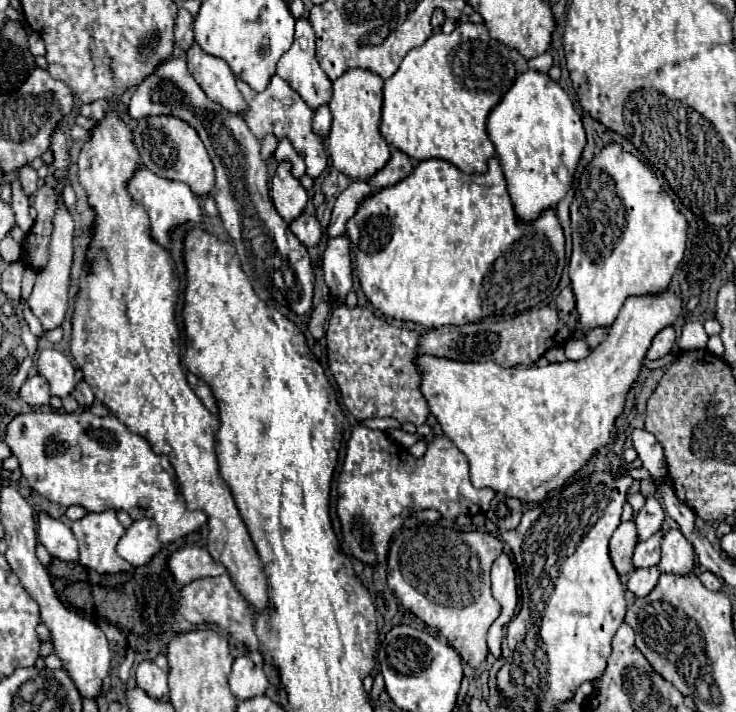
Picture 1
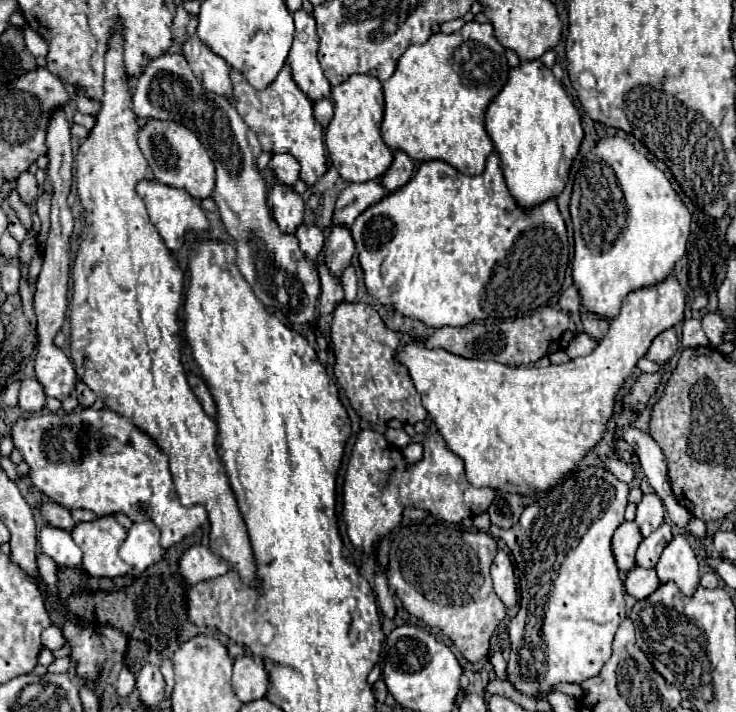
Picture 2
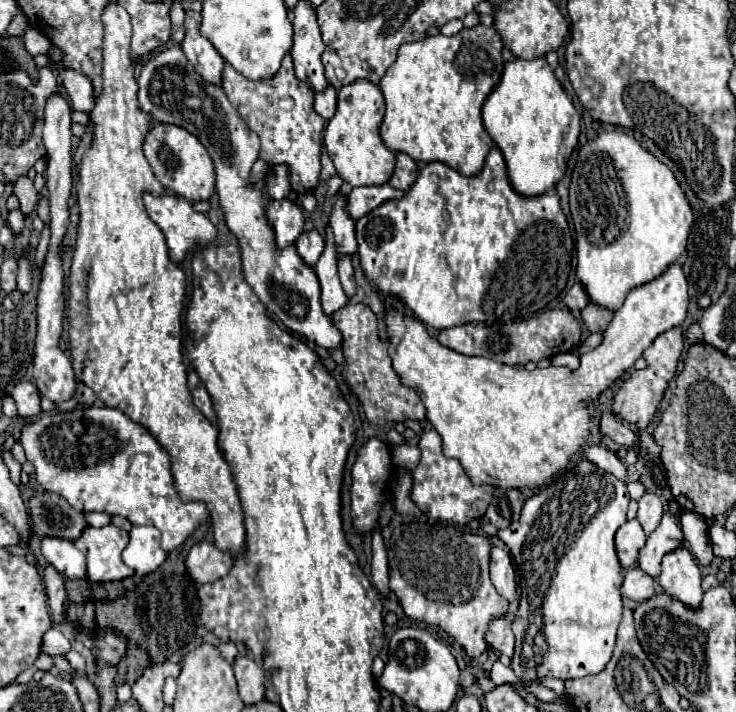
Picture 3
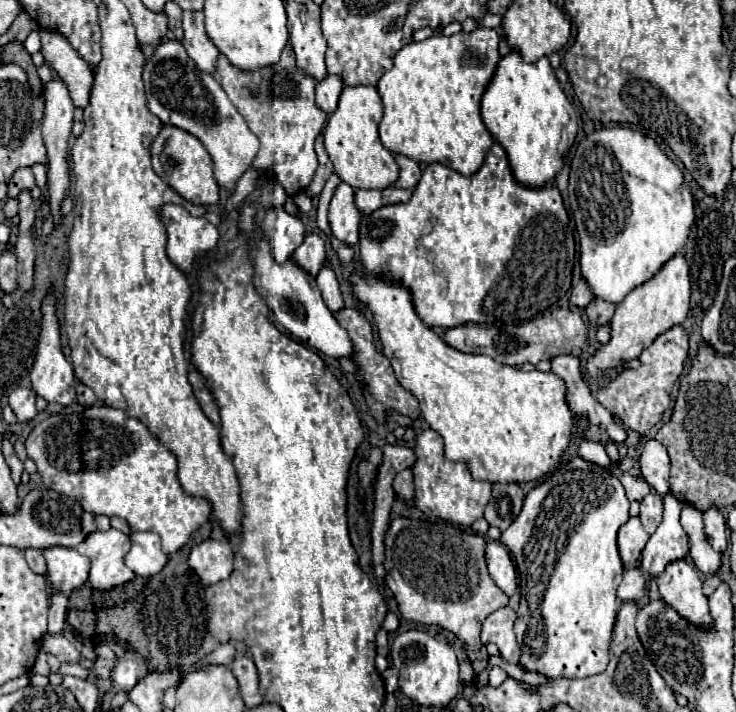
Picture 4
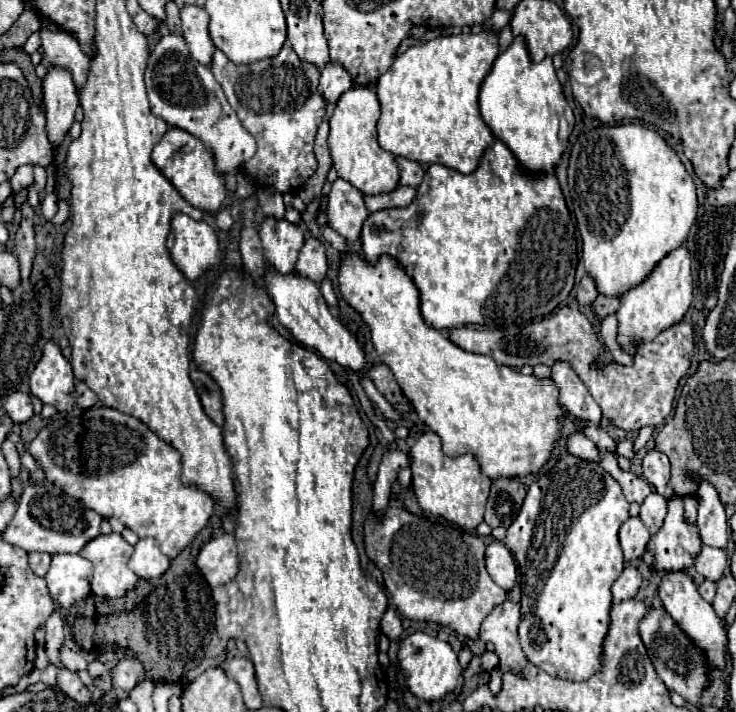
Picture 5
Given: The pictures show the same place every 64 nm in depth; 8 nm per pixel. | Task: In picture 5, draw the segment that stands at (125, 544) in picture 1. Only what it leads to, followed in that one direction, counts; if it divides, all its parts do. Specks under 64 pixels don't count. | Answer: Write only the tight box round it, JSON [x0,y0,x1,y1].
[128,538,170,582]

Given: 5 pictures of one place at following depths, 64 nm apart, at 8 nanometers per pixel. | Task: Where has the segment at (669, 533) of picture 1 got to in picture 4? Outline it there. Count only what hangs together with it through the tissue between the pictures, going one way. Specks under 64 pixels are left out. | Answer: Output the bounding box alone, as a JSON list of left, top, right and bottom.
[658,558,712,628]

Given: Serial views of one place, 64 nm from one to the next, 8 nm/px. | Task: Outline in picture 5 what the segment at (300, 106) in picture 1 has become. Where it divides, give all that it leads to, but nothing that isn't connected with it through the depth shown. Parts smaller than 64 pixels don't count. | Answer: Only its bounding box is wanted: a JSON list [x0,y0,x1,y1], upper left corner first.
[210,44,326,194]

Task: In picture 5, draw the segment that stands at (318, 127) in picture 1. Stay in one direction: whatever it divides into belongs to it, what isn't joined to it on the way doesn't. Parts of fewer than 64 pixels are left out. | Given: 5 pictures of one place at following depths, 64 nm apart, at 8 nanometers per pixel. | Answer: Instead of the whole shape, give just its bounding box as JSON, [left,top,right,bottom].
[320,62,352,104]

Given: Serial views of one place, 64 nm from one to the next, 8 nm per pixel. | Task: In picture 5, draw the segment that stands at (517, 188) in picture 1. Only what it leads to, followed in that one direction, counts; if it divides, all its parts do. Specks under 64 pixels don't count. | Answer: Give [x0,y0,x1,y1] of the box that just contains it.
[480,38,575,172]

